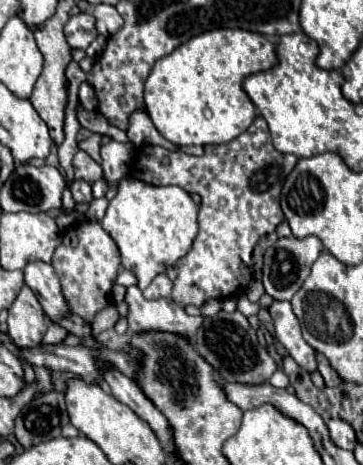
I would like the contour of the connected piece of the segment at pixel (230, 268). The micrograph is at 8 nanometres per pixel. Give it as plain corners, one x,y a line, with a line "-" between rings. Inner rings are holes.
256,117
254,123
252,123
242,135
238,135
236,139
232,139
230,143
224,143
224,145
208,145
208,147
204,147
204,149
206,149
206,153
204,153
202,157
192,157
192,155
186,155
186,153
182,153
182,151
172,153
172,151
168,151
163,147
144,145
144,147
140,149
136,161
134,161
134,175
132,175
132,177
140,179
140,181
144,181
144,183
150,183
150,185
178,185
178,187
186,189
188,193
198,193
198,195
202,197
200,215
198,215
198,225
200,225
198,237
194,239
194,245
192,245
192,249
190,249
190,253
176,263
178,277
176,277
176,281
174,281
172,299
174,299
176,303
180,303
182,307
186,307
186,305
190,305
190,303
196,305
196,307
200,307
206,299
212,299
212,297
216,297
216,299
226,299
224,295
242,295
242,293
246,293
246,289
248,289
248,285
250,285
250,281
252,281
252,265
250,265
250,261
252,261
252,249
254,249
254,245
258,243
258,239
260,239
262,235
274,231
274,229
284,221
284,213
282,213
282,209
280,209
280,189
282,189
284,179
288,177
288,173
294,169
294,165
296,165
296,161
298,161
296,155
284,155
284,153
280,153
280,151
276,151
276,149
272,147
272,139
270,139
270,133
268,133
268,125
266,125
266,121
264,121
262,117
-
166,157
168,157
168,164
163,164
162,161

